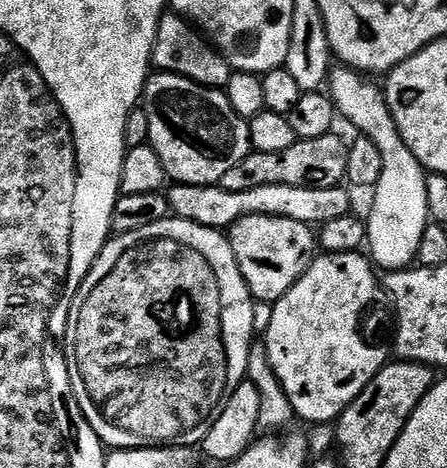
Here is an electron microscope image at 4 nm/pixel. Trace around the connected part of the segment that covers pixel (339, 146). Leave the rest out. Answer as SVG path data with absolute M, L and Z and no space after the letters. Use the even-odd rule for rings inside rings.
M334 132L315 140L302 138L287 148L287 152L251 152L235 168L231 168L227 176L223 176L219 185L227 192L239 192L263 185L311 186L315 189L340 187L347 178L350 143L344 142L339 134Z

